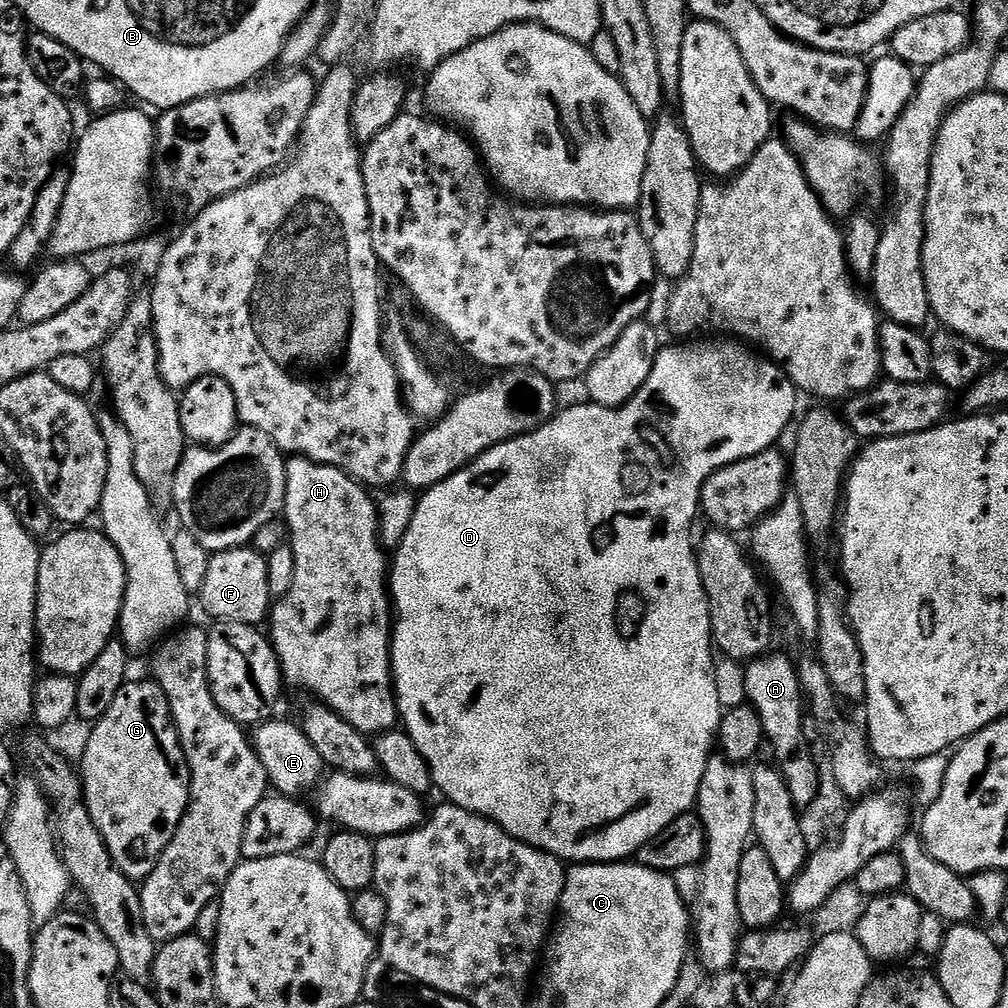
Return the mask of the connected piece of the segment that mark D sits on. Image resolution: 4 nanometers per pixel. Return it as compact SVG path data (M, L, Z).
M704 338L704 339L712 339L712 340L704 340L704 341L702 341L702 342L701 342L701 344L692 344L692 343L696 343L696 342L684 342L684 343L681 343L681 344L684 344L684 345L682 345L682 346L681 346L681 348L668 348L668 346L664 346L664 347L661 347L661 350L660 350L660 352L659 352L659 354L658 354L658 355L656 355L656 361L655 361L655 362L654 362L654 370L650 370L650 378L646 378L646 386L642 386L642 390L638 390L638 394L634 394L634 398L630 398L630 402L626 402L626 403L625 403L625 404L623 404L623 406L622 406L622 407L620 407L620 408L603 408L603 407L602 407L602 406L598 406L598 405L597 405L597 404L594 404L594 403L591 403L591 402L583 402L583 403L584 403L584 404L576 404L576 405L574 405L574 406L573 406L573 408L568 408L568 409L566 409L566 410L565 410L565 412L564 412L564 409L563 409L563 410L560 410L560 411L557 411L557 413L556 413L556 415L555 415L555 416L553 416L553 417L552 417L552 419L551 419L551 420L549 420L549 421L548 421L548 423L546 423L546 424L543 424L543 426L542 426L542 427L541 427L541 428L539 428L539 429L538 429L538 430L534 430L534 431L533 431L533 432L527 432L527 433L526 433L526 435L525 435L525 436L519 436L519 437L518 437L518 438L514 438L514 439L513 439L513 440L507 440L507 441L506 441L506 442L502 442L502 443L501 443L501 444L499 444L499 445L498 445L498 446L494 446L494 447L493 447L493 448L491 448L491 449L490 449L490 450L486 450L486 454L482 454L482 455L481 455L481 456L480 456L480 457L479 457L479 458L477 458L477 460L476 460L476 461L475 461L475 462L473 462L473 464L468 464L468 465L466 465L466 466L465 466L465 467L464 467L464 469L462 469L462 471L460 471L460 472L459 472L459 473L458 473L458 474L454 474L454 475L453 475L453 476L451 476L451 477L450 477L450 478L446 478L446 482L442 482L442 483L441 483L441 484L439 484L439 485L438 485L438 486L434 486L434 487L433 487L433 488L429 488L429 489L427 489L427 491L425 491L425 492L424 492L424 493L423 493L423 495L421 495L421 496L420 496L420 497L419 497L419 499L417 499L417 501L416 501L416 509L415 509L415 510L414 510L414 518L413 518L413 519L412 519L412 521L411 521L411 522L410 522L410 530L406 530L406 538L402 538L402 542L401 542L401 543L400 543L400 544L399 544L399 545L398 545L398 547L397 547L397 548L396 548L396 549L395 549L395 551L396 551L396 560L395 560L395 556L394 556L394 559L393 559L393 560L392 560L392 561L391 561L391 564L390 564L390 595L391 595L391 598L392 598L392 607L393 607L393 609L394 609L394 631L393 631L393 634L392 634L392 683L393 683L393 685L394 685L394 687L395 687L395 690L396 690L396 710L397 710L397 713L398 713L398 720L399 720L399 723L400 723L400 724L401 724L401 725L402 725L402 728L403 728L403 731L404 731L404 732L406 732L406 733L407 733L407 734L408 734L408 736L409 736L409 737L410 737L410 739L412 739L412 740L413 740L413 742L414 742L414 746L416 746L416 747L417 747L417 750L418 750L418 753L420 753L420 754L421 754L421 756L422 756L422 758L424 758L424 759L425 759L425 761L426 761L426 762L427 762L427 764L428 764L428 766L429 766L429 772L430 772L430 774L431 774L431 775L432 775L432 783L433 783L433 785L435 785L435 787L436 787L436 788L437 788L437 789L438 789L438 792L439 792L439 788L440 788L440 792L441 792L441 794L442 794L442 795L444 795L444 796L441 796L441 797L443 797L443 799L444 799L444 800L445 800L445 801L447 801L447 803L449 803L449 804L457 804L457 806L459 806L459 808L464 808L464 809L466 809L466 811L468 811L468 812L470 812L470 813L472 813L472 815L473 815L473 816L485 816L485 817L486 817L486 818L487 818L487 819L488 819L488 820L492 820L492 821L493 821L493 822L495 822L495 823L496 823L496 825L497 825L497 826L499 826L499 827L500 827L500 828L501 828L501 829L502 829L502 831L503 831L503 832L509 832L509 834L511 834L511 836L512 836L512 837L514 837L514 839L515 839L515 840L520 840L520 841L522 841L522 842L523 842L523 843L524 843L524 844L528 844L528 845L529 845L529 846L530 846L530 847L531 847L531 848L540 848L540 849L542 849L542 851L543 851L543 852L549 852L549 854L551 854L551 856L554 856L554 857L556 857L556 859L557 859L557 860L559 860L559 861L561 861L561 862L575 862L575 863L576 863L576 864L611 864L611 863L613 863L613 862L624 862L624 861L627 861L627 860L628 860L628 859L629 859L629 858L632 858L632 857L635 857L635 856L636 856L636 855L637 855L637 853L639 853L639 851L640 851L640 848L641 848L641 847L642 847L642 846L646 846L646 842L650 842L650 838L654 838L654 837L655 837L655 836L657 836L657 835L658 835L658 834L662 834L662 830L666 830L666 826L670 826L670 822L674 822L674 821L675 821L675 820L676 820L676 819L677 819L677 818L679 818L679 816L681 816L681 815L682 815L682 813L683 813L683 812L690 812L690 811L693 811L693 808L694 808L694 805L695 805L695 803L696 803L696 795L697 795L697 794L698 794L698 790L699 790L699 789L700 789L700 783L701 783L701 782L702 782L702 774L703 774L703 773L704 773L704 771L705 771L705 770L706 770L706 762L707 762L707 761L708 761L708 757L709 757L709 756L711 756L711 755L713 755L713 752L714 752L714 745L715 745L715 744L716 744L716 743L717 743L717 740L718 740L718 733L719 733L719 730L720 730L720 718L721 718L721 715L722 715L722 707L721 707L721 708L720 708L720 688L719 688L719 686L718 686L718 685L716 685L716 676L715 676L715 674L714 674L714 673L712 673L712 652L713 652L713 653L714 653L714 641L713 641L713 638L712 638L712 623L711 623L711 622L710 622L710 606L709 606L709 605L708 605L708 599L707 599L707 598L706 598L706 590L705 590L705 589L704 589L704 587L703 587L703 586L702 586L702 578L701 578L701 577L700 577L700 567L699 567L699 566L698 566L698 562L697 562L697 561L696 561L696 553L697 553L697 549L696 549L696 548L695 548L695 547L694 547L694 537L693 537L693 535L692 535L692 528L693 528L693 527L694 527L694 525L696 525L696 523L697 523L697 522L698 522L698 517L699 517L699 516L700 516L700 515L701 515L701 510L700 510L700 495L701 495L701 494L702 494L702 490L703 490L703 489L704 489L704 483L705 483L705 482L707 482L707 480L709 480L709 479L710 479L710 477L711 477L711 476L713 476L713 475L714 475L714 473L716 473L716 472L717 472L717 471L718 471L718 470L722 470L722 469L723 469L723 468L725 468L725 467L726 467L726 466L730 466L730 465L731 465L731 464L733 464L733 463L734 463L734 462L738 462L738 461L739 461L739 460L745 460L745 459L746 459L746 458L750 458L750 457L751 457L751 456L753 456L753 455L754 455L754 454L758 454L758 453L759 453L759 452L765 452L765 450L767 450L767 448L770 448L770 447L773 447L773 445L775 445L775 444L776 444L776 443L777 443L777 440L778 440L778 438L779 438L779 436L780 436L780 435L781 435L781 434L782 434L782 432L783 432L783 430L785 430L785 429L786 429L786 426L787 426L787 424L788 424L788 423L790 423L790 422L792 422L792 421L793 421L793 420L794 420L794 417L795 417L795 416L796 416L796 414L795 414L795 412L796 412L796 396L797 396L797 397L798 397L798 390L797 390L797 389L796 389L796 388L795 388L795 387L794 387L794 386L793 386L793 384L792 384L792 380L791 380L791 378L790 378L790 377L789 377L789 376L788 376L788 375L786 375L786 374L785 374L785 372L784 372L784 371L782 371L782 369L780 369L780 368L779 368L779 366L777 366L777 364L775 364L775 363L774 363L774 362L773 362L773 361L771 361L771 360L769 360L769 359L767 359L767 358L765 358L765 357L764 357L764 356L763 356L763 355L760 355L760 354L757 354L757 353L756 353L756 352L755 352L755 351L752 351L752 350L749 350L749 349L748 349L748 348L747 348L747 347L745 347L745 345L744 345L744 344L743 344L743 343L740 343L740 342L737 342L737 341L736 341L736 340L735 340L735 339L732 339L732 338Z

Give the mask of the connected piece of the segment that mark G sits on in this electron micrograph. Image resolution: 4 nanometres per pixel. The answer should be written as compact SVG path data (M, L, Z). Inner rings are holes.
M151 678L145 680L129 679L122 686L122 690L118 690L114 702L110 705L110 710L106 710L106 714L101 720L95 721L91 725L92 733L90 740L86 745L86 752L78 761L78 772L82 777L84 786L84 805L88 808L88 813L95 824L97 830L102 834L102 838L106 842L106 846L112 855L112 861L118 866L118 870L122 870L122 874L126 874L128 879L133 882L143 882L147 880L158 862L162 858L162 854L166 850L166 846L170 846L170 842L174 838L174 834L178 830L178 826L182 822L182 818L188 809L188 799L190 798L190 786L192 785L192 771L186 762L186 754L180 745L180 735L176 729L176 723L172 721L172 711L170 710L170 702L166 698L166 694L162 690L162 686L157 684Z

